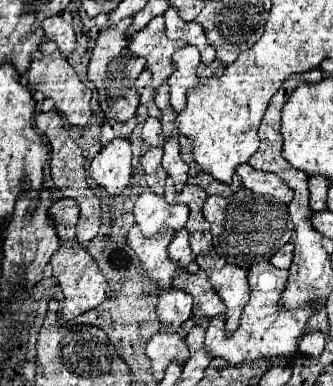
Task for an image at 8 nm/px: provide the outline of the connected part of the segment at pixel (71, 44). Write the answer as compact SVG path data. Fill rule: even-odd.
M50 16L42 22L42 30L48 40L54 40L58 44L58 50L68 56L76 48L76 36L68 22L62 20L62 16Z

